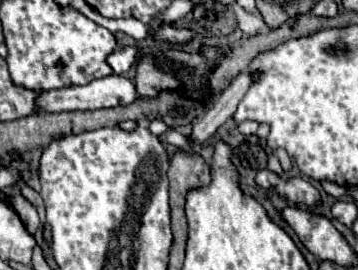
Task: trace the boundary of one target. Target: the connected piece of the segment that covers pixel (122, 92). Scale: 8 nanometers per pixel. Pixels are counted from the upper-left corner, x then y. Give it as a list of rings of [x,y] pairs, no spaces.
[[[109,75],[97,81],[91,81],[83,87],[51,89],[37,95],[35,105],[41,113],[59,113],[59,111],[85,111],[85,109],[103,109],[129,105],[137,99],[133,81],[123,75]]]

